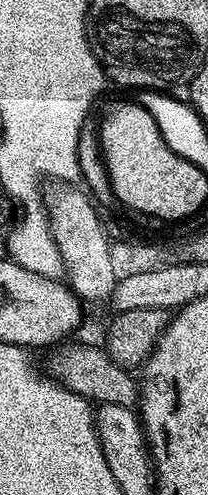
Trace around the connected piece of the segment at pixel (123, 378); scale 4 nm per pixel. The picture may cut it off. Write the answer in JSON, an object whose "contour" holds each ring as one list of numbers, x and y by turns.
{"contour":[[74,342,60,345,50,351,52,354,51,359,47,362,46,373,54,378,60,386,73,391,74,394,80,394,92,404,108,402,109,404,134,407,138,403,141,389,136,375,123,366,118,366,106,349,99,347,98,350,97,347,86,346,83,342]]}

